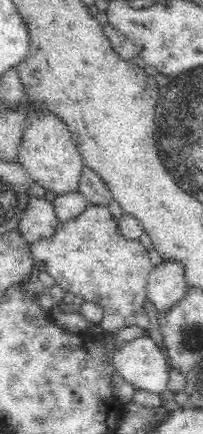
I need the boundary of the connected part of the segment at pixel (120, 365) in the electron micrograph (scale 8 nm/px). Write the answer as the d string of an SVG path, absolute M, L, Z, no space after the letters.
M143 335L139 338L133 338L129 342L116 344L116 348L117 350L115 350L115 354L112 356L112 364L116 372L126 382L135 386L137 391L144 390L161 395L167 389L171 368L167 366L167 360L165 360L163 352L161 352L161 348L153 338L149 335Z

